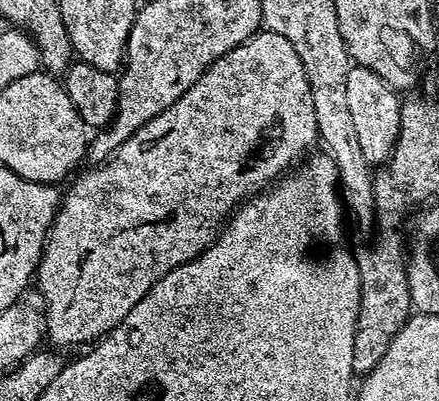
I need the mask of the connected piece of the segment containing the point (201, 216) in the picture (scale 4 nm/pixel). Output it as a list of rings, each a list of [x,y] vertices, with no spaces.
[[[261,30],[255,32],[246,42],[234,46],[234,50],[222,54],[222,58],[214,61],[204,71],[202,78],[198,78],[198,82],[194,82],[194,86],[190,86],[190,90],[186,90],[186,94],[182,94],[182,98],[178,98],[178,102],[174,102],[174,106],[162,110],[162,114],[150,118],[150,122],[146,122],[146,126],[142,126],[134,134],[130,134],[130,138],[126,138],[126,142],[122,142],[122,146],[118,146],[118,150],[114,150],[114,154],[109,160],[103,160],[101,164],[89,167],[89,172],[81,171],[67,185],[67,187],[69,186],[68,192],[66,188],[52,228],[48,232],[48,243],[44,245],[44,257],[36,267],[34,277],[35,287],[40,287],[40,292],[44,295],[42,311],[47,343],[52,343],[49,345],[56,350],[76,348],[79,344],[88,346],[110,330],[114,330],[114,326],[118,326],[118,322],[122,322],[122,318],[126,318],[126,314],[130,314],[130,310],[134,310],[134,306],[138,306],[138,302],[142,302],[144,295],[158,281],[166,278],[166,274],[170,274],[170,270],[203,254],[220,235],[220,229],[224,227],[228,217],[248,197],[256,196],[271,188],[305,153],[312,150],[307,150],[307,148],[317,147],[317,144],[314,98],[310,98],[310,82],[306,78],[306,70],[302,68],[302,58],[298,58],[298,50],[294,50],[294,46],[290,42],[286,42],[286,38],[282,38],[282,34]]]

